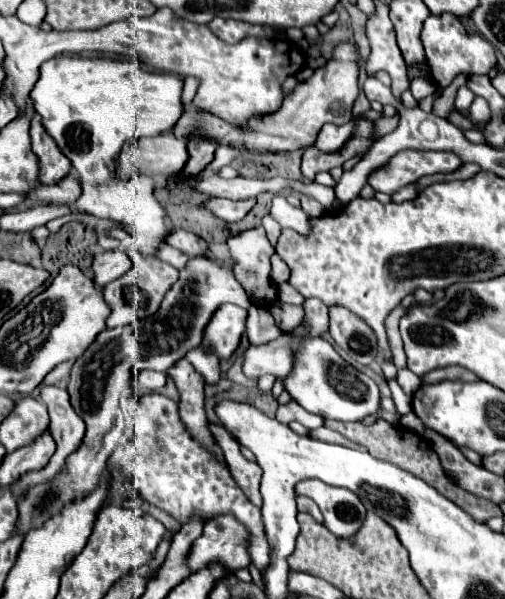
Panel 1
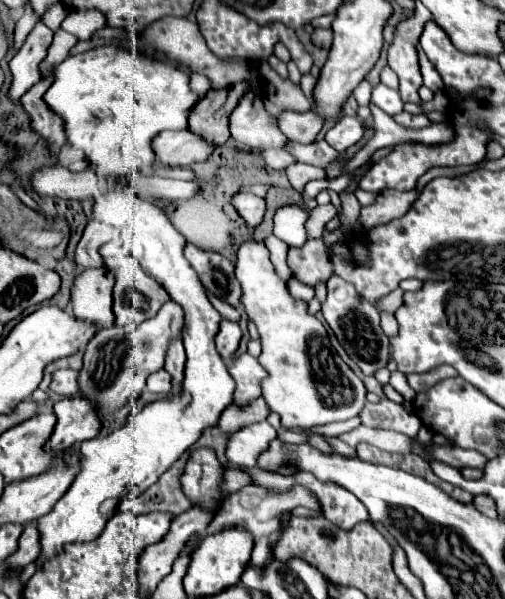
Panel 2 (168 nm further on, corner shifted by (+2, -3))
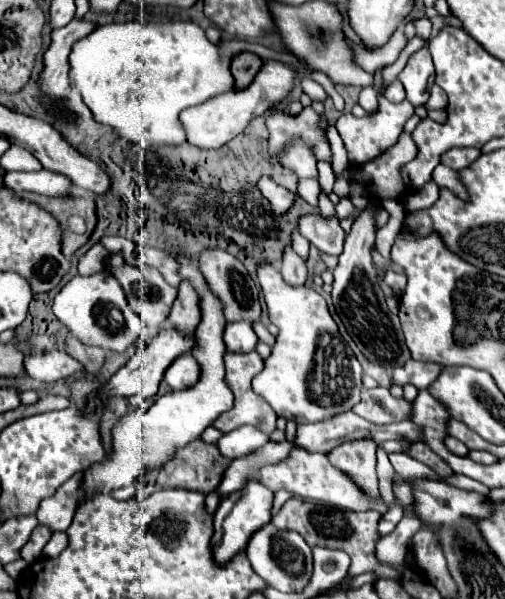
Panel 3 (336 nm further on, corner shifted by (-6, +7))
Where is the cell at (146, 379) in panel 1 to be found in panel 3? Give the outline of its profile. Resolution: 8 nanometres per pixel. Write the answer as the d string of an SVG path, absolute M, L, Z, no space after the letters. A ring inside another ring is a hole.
M190 354L178 356L168 366L168 370L164 372L164 380L172 386L172 390L190 388L198 380L198 364L196 364L196 360L192 360Z

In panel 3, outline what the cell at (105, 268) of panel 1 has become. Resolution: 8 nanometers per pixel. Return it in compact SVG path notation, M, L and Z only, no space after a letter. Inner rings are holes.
M106 270L92 276L74 276L54 298L52 310L60 318L60 322L70 328L84 344L100 346L104 350L126 354L132 344L148 338L144 320L132 308L128 308L122 286Z

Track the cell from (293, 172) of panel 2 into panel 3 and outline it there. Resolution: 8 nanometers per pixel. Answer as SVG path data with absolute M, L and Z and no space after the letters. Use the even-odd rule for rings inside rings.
M300 178L298 180L298 194L312 206L318 206L318 194L320 194L320 184L318 178Z

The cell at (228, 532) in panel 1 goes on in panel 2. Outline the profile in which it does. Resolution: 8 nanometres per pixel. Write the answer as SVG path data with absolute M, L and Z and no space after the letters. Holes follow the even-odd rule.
M248 484L248 486L244 486L242 490L238 490L236 494L228 496L222 502L220 512L216 514L216 518L208 526L206 534L216 534L216 532L220 532L222 528L228 528L228 526L244 526L244 528L248 528L252 532L254 538L270 536L270 534L278 532L282 516L292 512L296 506L304 506L304 508L310 508L310 510L322 510L320 500L310 490L304 490L304 486L294 486L286 494L272 494L272 490L262 490L262 486Z

